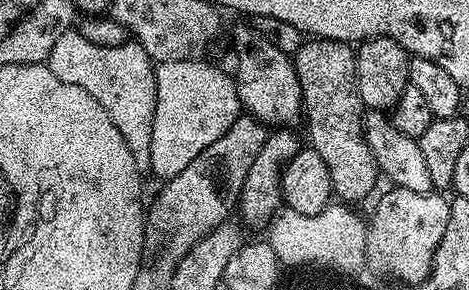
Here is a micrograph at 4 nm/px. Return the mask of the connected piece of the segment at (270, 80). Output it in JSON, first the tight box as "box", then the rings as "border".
{"box":[236,26,304,126],"border":[[[251,26],[236,32],[236,92],[243,111],[269,126],[296,126],[301,123],[304,95],[296,77],[296,65],[289,53],[278,50],[274,42]]]}

